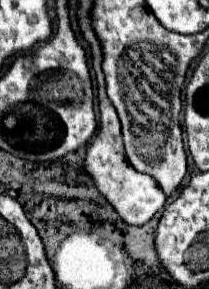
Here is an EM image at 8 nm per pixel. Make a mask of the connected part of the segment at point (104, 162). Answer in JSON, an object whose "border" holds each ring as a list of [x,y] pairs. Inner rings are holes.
{"border":[[[94,69],[94,73],[96,73],[96,83],[98,83],[98,107],[100,107],[102,117],[100,117],[100,123],[98,123],[100,129],[96,131],[96,135],[88,143],[86,157],[80,165],[80,173],[84,173],[86,177],[90,177],[94,181],[96,189],[104,195],[104,199],[114,207],[114,211],[124,219],[126,225],[140,227],[140,225],[148,223],[164,207],[166,199],[160,193],[160,187],[156,185],[156,181],[152,181],[152,177],[138,173],[128,163],[126,153],[124,153],[124,143],[122,143],[120,121],[118,121],[114,105],[110,103],[108,95],[106,95],[104,73],[102,73],[102,69]]]}

